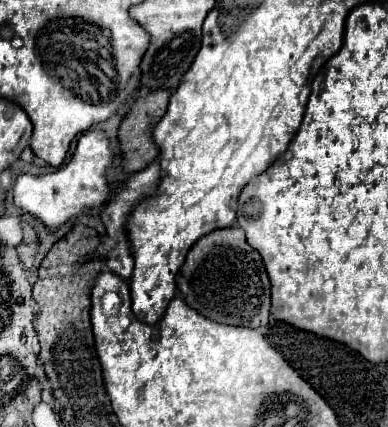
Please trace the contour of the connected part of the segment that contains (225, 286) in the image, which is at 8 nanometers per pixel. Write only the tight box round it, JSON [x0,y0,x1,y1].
[177,226,269,328]

